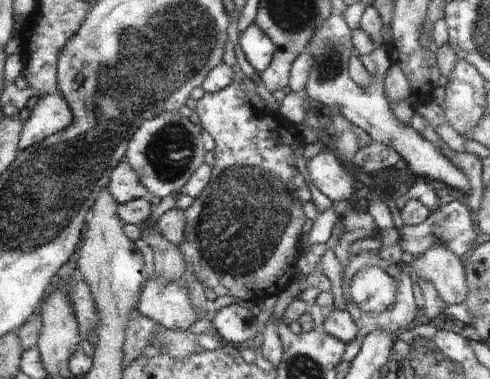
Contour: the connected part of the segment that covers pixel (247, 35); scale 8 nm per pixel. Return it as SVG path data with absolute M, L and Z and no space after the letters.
M249 24L238 36L238 44L244 54L245 60L255 72L260 73L269 66L273 54L271 39L257 28L256 24Z

